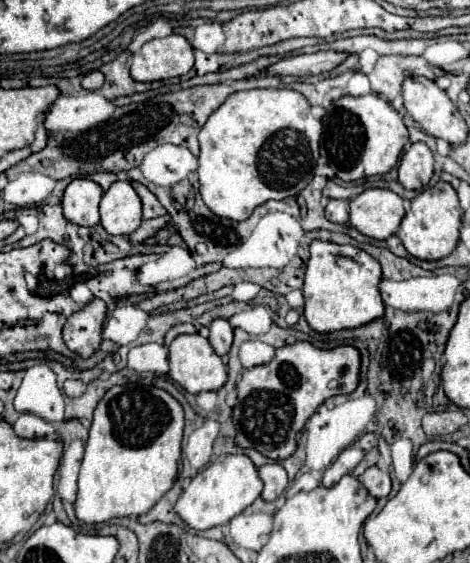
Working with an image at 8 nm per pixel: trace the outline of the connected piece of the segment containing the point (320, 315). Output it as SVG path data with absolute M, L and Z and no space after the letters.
M314 240L310 244L310 260L304 276L304 316L312 330L320 334L338 332L346 328L360 328L384 316L384 302L378 284L382 280L380 264L356 246L340 246L332 242Z

